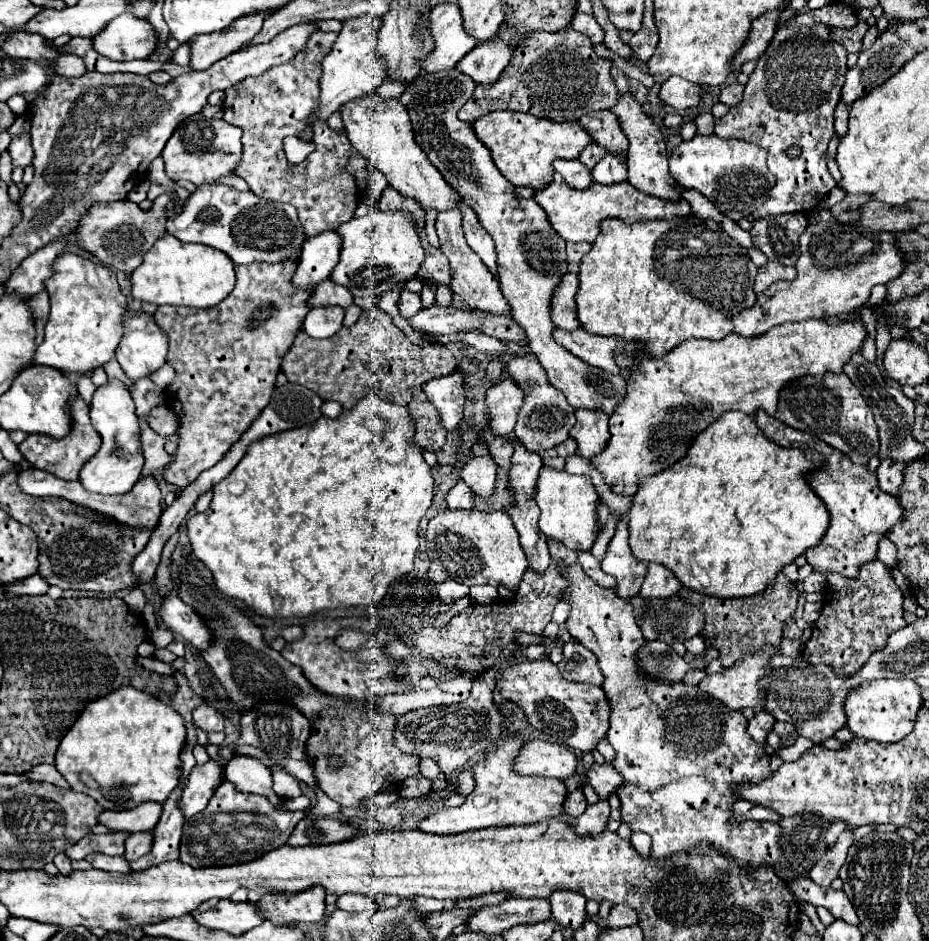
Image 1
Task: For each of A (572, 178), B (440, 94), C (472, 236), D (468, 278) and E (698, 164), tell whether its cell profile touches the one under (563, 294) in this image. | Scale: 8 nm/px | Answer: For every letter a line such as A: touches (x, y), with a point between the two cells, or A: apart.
A: apart
B: touches (549, 299)
C: apart
D: apart
E: apart

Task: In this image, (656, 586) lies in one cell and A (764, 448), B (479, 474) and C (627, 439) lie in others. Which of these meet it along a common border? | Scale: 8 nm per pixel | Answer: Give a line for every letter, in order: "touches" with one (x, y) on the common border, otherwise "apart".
A: touches (669, 569)
B: apart
C: apart

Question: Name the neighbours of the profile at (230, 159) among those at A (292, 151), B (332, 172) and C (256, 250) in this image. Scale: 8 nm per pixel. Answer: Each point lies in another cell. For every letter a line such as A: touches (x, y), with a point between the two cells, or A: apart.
A: apart
B: touches (240, 140)
C: touches (207, 183)

